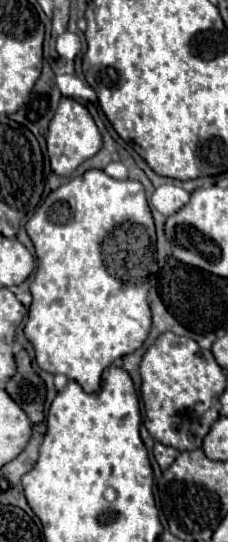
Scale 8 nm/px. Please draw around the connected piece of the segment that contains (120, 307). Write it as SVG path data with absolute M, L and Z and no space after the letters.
M92 168L84 176L72 178L52 190L26 224L34 242L38 268L30 286L32 304L24 326L26 338L34 344L36 362L50 374L64 374L76 380L86 392L100 388L102 372L120 356L138 350L150 332L150 262L156 258L156 230L144 186L136 180L114 180L104 170Z

